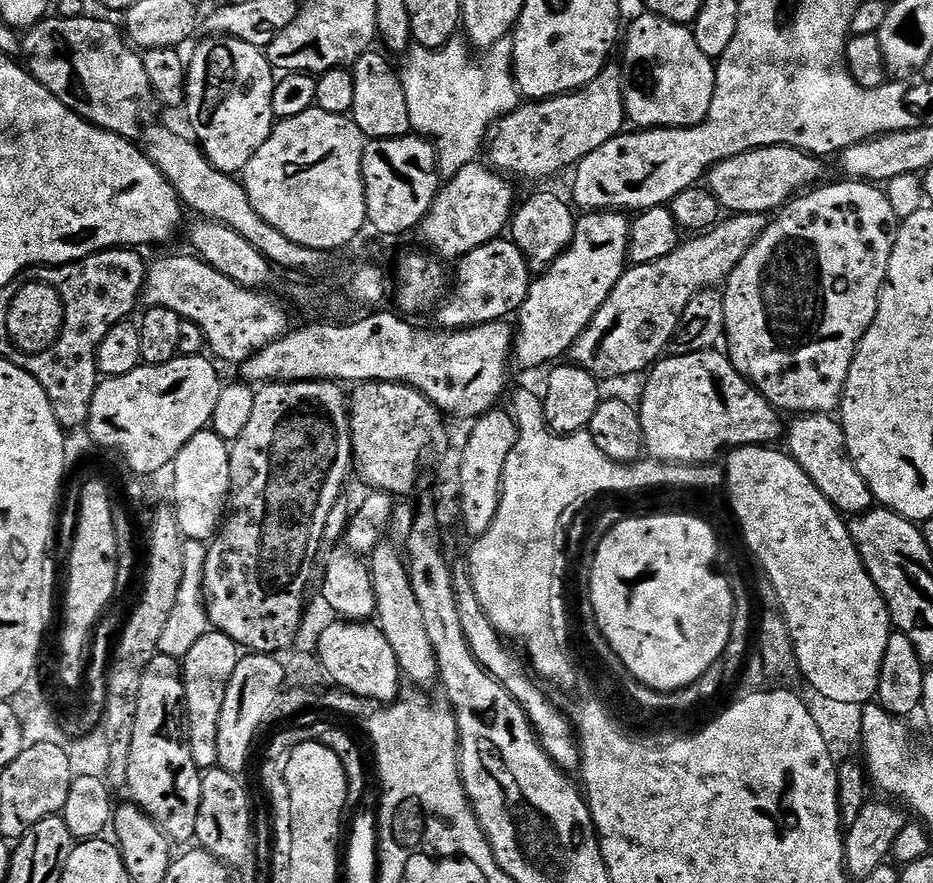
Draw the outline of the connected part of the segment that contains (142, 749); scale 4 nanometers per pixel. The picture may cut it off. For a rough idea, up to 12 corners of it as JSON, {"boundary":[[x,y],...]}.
{"boundary":[[177,657],[142,674],[127,795],[191,841],[202,772]]}

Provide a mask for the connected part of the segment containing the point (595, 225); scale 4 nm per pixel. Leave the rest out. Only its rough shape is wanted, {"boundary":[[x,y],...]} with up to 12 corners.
{"boundary":[[588,210],[533,279],[514,364],[571,353],[629,263],[630,220]]}

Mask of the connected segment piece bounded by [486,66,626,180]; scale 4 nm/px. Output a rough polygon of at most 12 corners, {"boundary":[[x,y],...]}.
{"boundary":[[605,67],[586,87],[521,103],[486,156],[509,177],[571,169],[626,128]]}

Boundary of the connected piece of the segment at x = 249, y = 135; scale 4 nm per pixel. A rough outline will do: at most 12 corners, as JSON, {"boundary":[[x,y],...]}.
{"boundary":[[212,34],[186,64],[191,135],[240,174],[272,133],[277,77]]}

